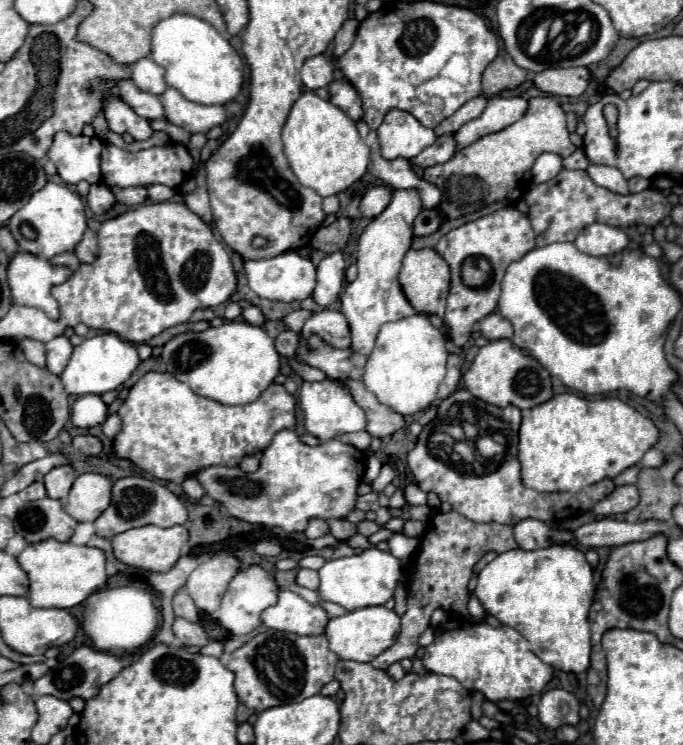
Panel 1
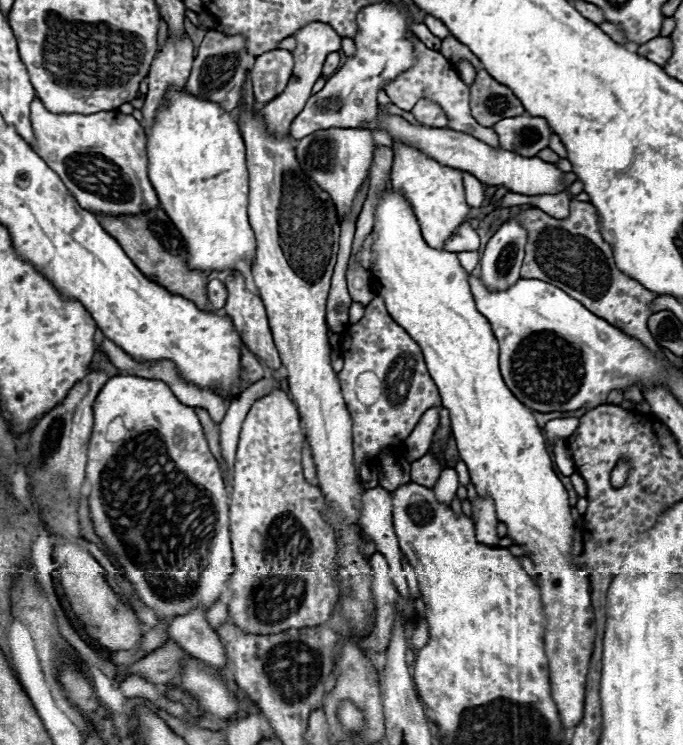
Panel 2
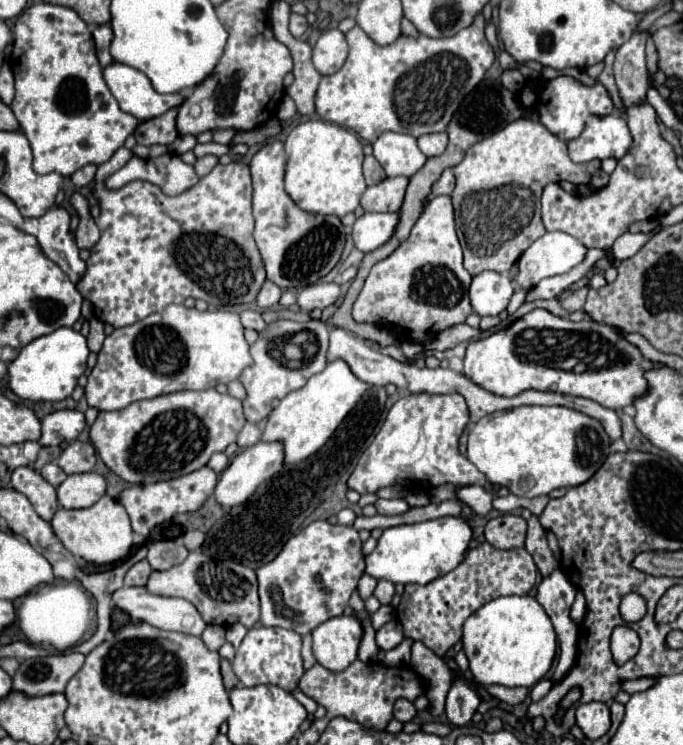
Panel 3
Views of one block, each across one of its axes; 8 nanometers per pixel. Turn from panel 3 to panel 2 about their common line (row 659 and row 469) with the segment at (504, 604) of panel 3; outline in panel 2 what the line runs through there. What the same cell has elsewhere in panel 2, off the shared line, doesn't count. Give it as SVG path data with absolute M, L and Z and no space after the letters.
M386 190L380 198L376 220L376 272L372 272L372 286L378 296L384 296L390 316L420 344L430 376L434 378L442 406L450 412L452 436L456 440L460 458L468 466L472 484L482 498L492 498L496 508L496 518L506 524L506 536L524 548L526 558L532 560L534 572L532 580L540 590L542 610L546 616L544 630L544 652L548 656L550 670L550 692L552 700L558 706L564 728L574 728L584 712L584 684L588 674L588 660L594 644L594 610L590 604L590 584L588 578L576 564L572 556L572 536L574 520L570 516L568 492L560 478L554 472L550 452L546 452L546 440L542 428L536 424L536 418L530 408L526 408L512 392L506 388L500 370L498 370L498 342L490 330L488 320L476 310L472 292L468 288L468 272L460 266L454 252L430 248L416 222L416 216L410 204L400 196L400 192Z

